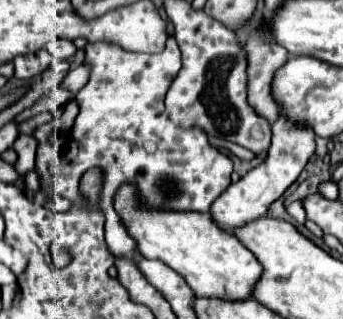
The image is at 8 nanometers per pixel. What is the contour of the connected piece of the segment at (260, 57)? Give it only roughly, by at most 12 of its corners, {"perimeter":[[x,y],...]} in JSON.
{"perimeter":[[270,20],[250,34],[248,102],[274,122],[272,74],[288,50],[272,38]]}

